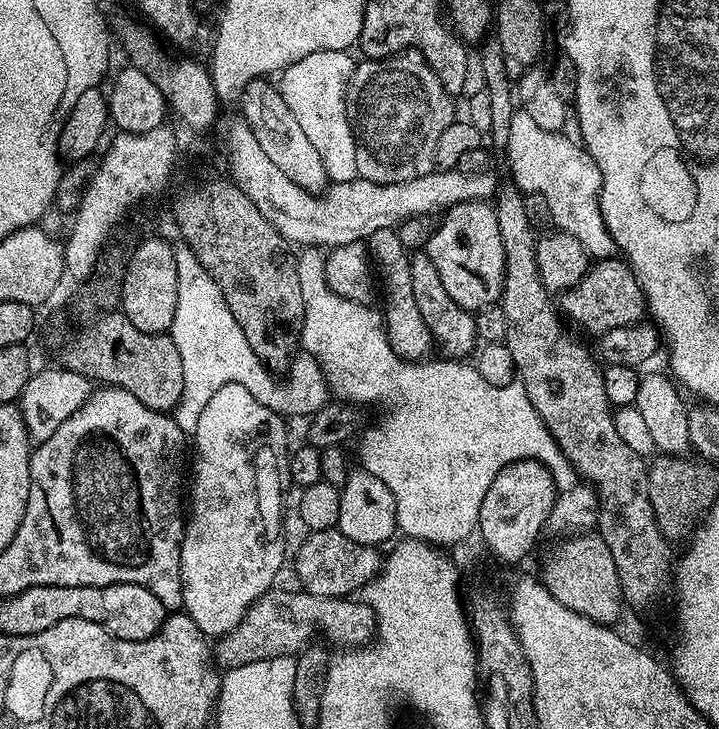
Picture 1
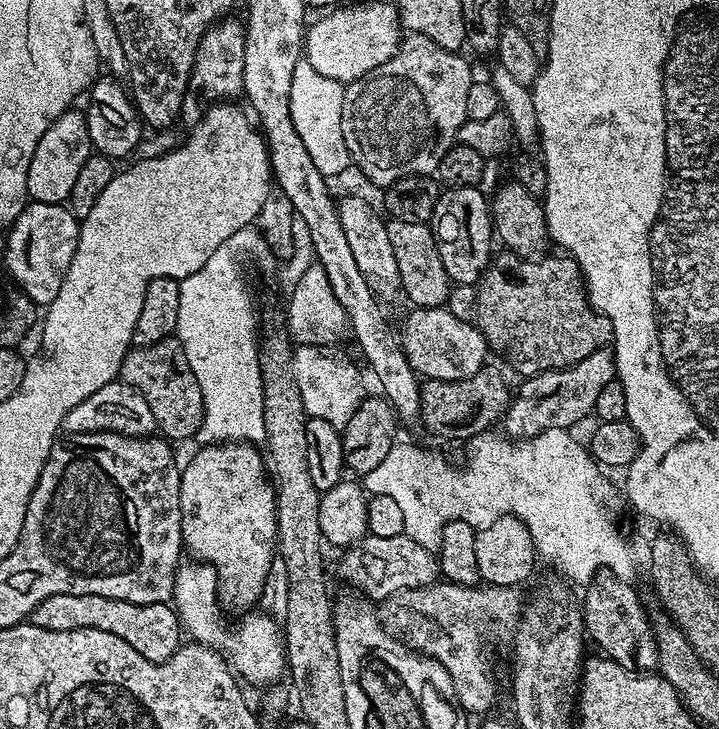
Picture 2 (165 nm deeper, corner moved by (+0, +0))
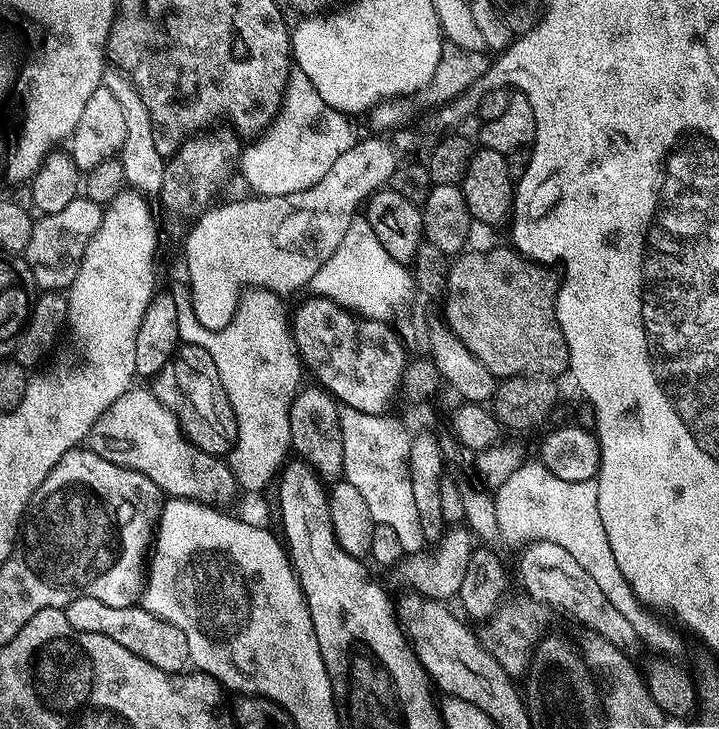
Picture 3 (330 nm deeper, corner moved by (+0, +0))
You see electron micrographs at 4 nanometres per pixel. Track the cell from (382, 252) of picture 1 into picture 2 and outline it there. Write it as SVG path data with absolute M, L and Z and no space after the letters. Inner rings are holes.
M447 308L413 309L400 330L404 354L417 375L429 380L458 381L485 367L490 349L475 323L455 318Z

